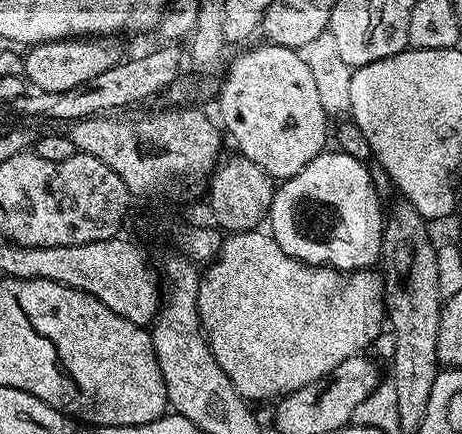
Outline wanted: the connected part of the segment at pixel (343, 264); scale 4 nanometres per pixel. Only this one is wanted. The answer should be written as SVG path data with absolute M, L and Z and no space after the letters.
M336 148L317 154L307 168L274 189L267 219L275 244L289 258L342 272L378 265L382 225L383 202L375 192L375 184L371 184L369 166Z

